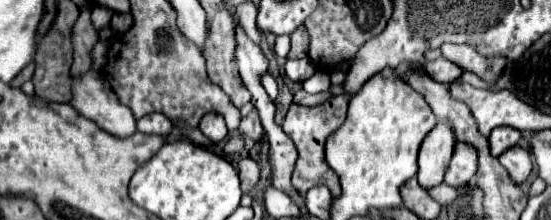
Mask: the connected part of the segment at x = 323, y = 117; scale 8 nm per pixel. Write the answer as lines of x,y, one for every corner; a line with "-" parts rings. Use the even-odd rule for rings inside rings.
340,94
318,106
312,106
312,108
306,108
300,104
290,106
286,120
282,124
282,130
290,136
290,140
298,148
298,160
296,160
296,168
292,174
292,186
300,194
306,194
312,186
324,184
330,188
334,198
340,196
340,180
338,180
336,172
330,170
330,166
326,164
326,158
324,158
324,142
334,130
338,130
338,126
342,126
344,118
346,118
346,110
348,110
348,98
350,98
348,94

